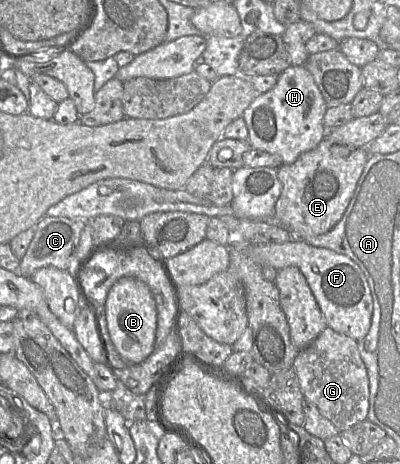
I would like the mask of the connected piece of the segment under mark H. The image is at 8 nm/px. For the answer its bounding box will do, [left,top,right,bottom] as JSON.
[243,65,328,164]

